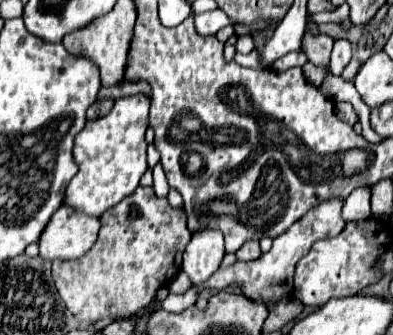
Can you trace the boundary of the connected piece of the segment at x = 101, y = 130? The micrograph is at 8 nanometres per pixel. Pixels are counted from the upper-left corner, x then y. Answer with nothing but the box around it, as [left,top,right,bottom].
[66,94,150,218]

